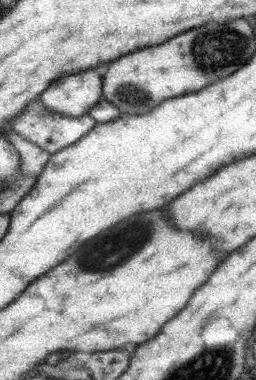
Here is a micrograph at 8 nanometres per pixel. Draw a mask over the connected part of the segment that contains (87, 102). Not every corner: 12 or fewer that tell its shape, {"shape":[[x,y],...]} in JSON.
{"shape":[[96,69],[60,75],[42,90],[46,108],[86,115],[102,96]]}

